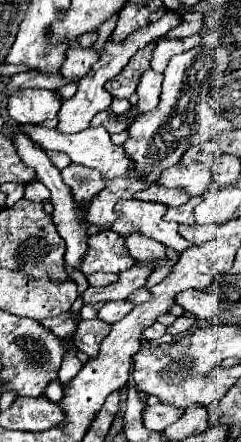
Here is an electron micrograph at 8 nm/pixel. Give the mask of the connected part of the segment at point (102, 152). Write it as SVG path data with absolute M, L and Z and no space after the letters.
M19 124L21 132L27 134L31 138L31 142L35 146L39 146L41 150L57 150L57 152L65 152L71 162L75 164L81 164L81 166L87 166L87 168L95 168L99 170L105 178L125 178L127 176L127 170L131 166L129 158L125 156L123 152L123 146L115 146L111 142L111 136L107 130L103 130L103 126L89 126L85 128L83 132L77 132L77 134L61 134L57 128L45 128L41 124Z

